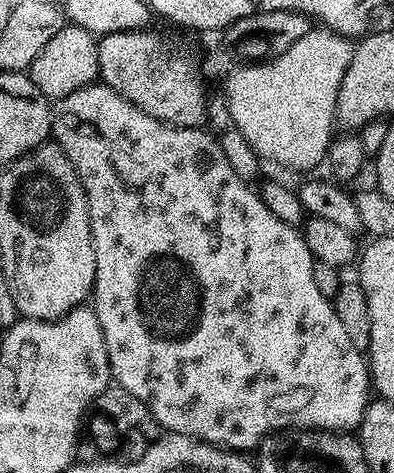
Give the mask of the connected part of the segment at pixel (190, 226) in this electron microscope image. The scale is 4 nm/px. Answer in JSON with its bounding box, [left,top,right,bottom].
[51,84,370,452]

